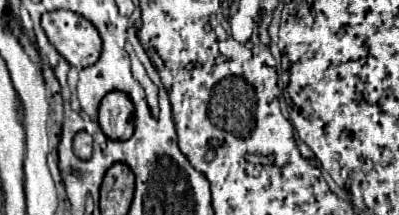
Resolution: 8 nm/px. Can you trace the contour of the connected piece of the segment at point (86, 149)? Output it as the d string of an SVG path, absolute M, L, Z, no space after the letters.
M79 131L75 135L75 139L73 139L73 151L75 151L75 155L79 159L89 159L91 157L91 143L93 143L91 135L87 131Z

